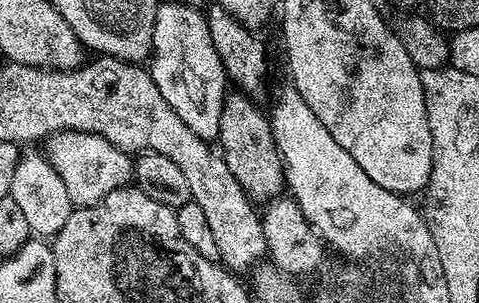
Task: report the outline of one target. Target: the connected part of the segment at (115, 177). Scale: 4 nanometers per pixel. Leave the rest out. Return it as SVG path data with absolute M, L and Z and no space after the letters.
M66 130L50 136L45 155L58 172L73 207L90 207L114 190L129 185L135 177L131 155L99 135Z

